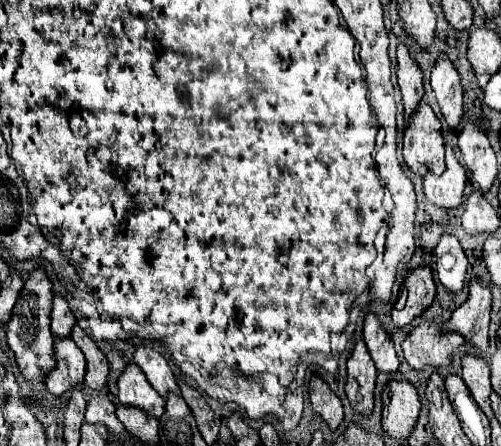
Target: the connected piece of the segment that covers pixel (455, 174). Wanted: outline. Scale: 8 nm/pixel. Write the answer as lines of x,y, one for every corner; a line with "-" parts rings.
447,147
445,155
447,169
443,175
425,175
423,179
423,189
425,197
441,207
441,209
457,209
463,201
463,189
465,189
465,169
463,165
455,159
453,149

